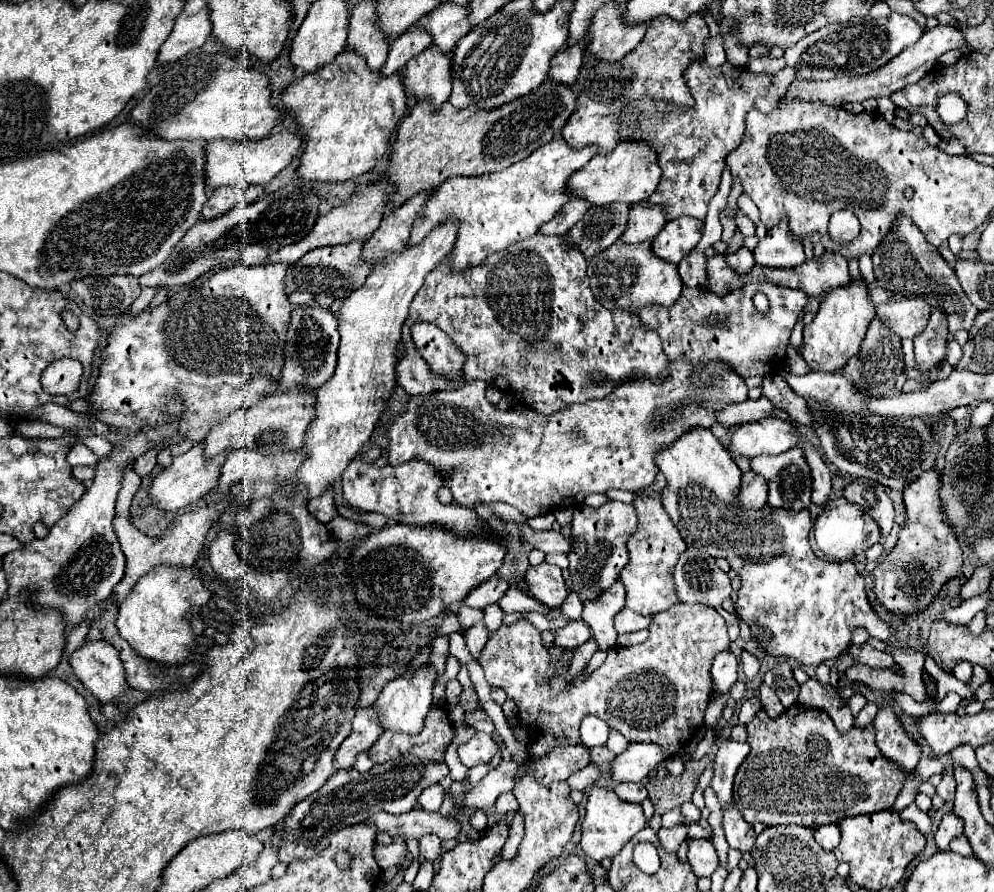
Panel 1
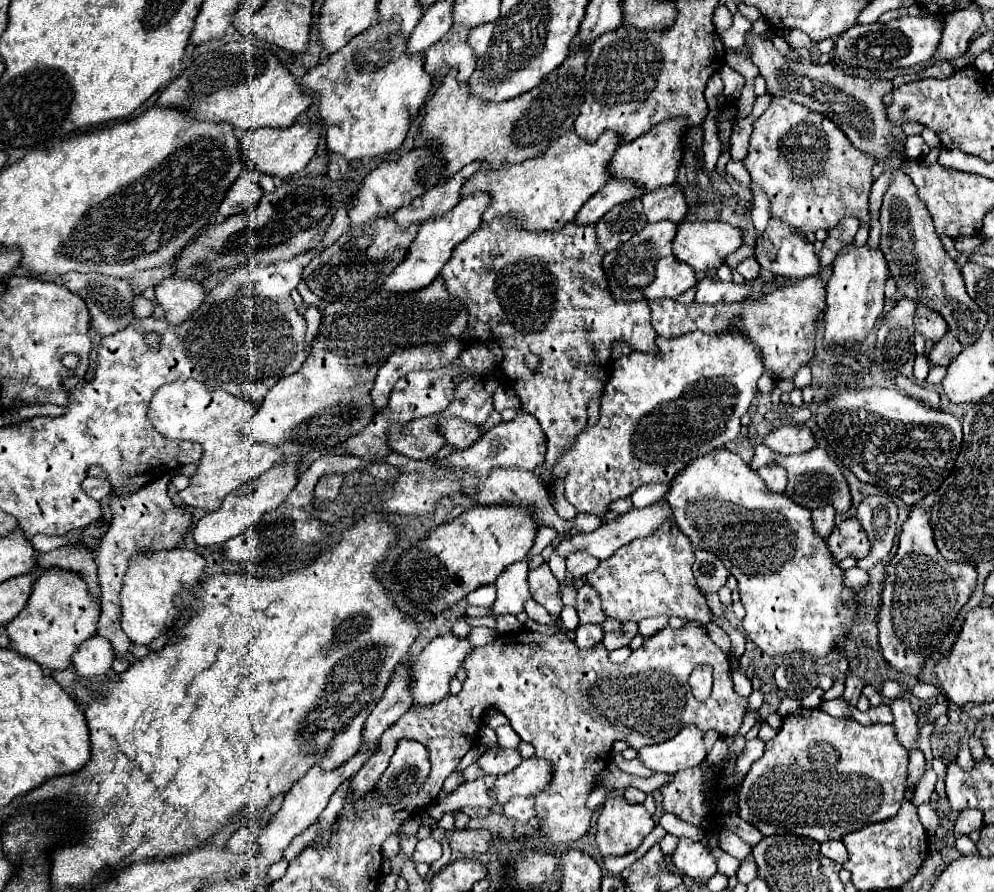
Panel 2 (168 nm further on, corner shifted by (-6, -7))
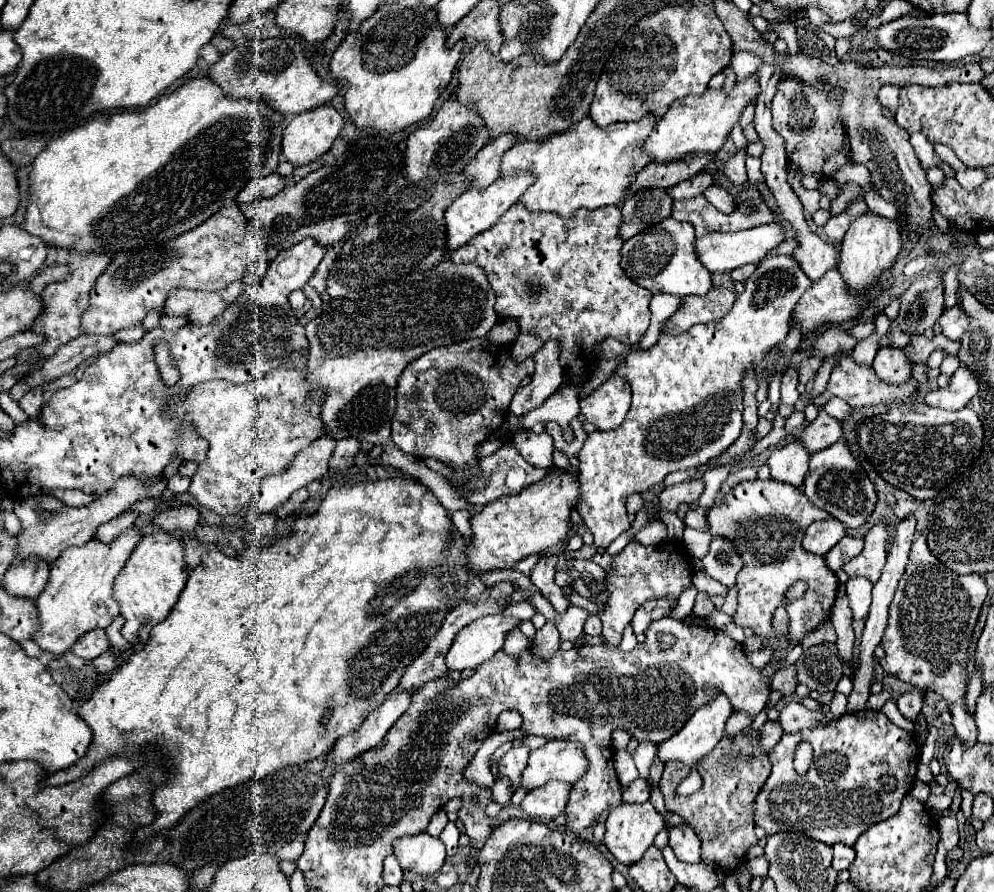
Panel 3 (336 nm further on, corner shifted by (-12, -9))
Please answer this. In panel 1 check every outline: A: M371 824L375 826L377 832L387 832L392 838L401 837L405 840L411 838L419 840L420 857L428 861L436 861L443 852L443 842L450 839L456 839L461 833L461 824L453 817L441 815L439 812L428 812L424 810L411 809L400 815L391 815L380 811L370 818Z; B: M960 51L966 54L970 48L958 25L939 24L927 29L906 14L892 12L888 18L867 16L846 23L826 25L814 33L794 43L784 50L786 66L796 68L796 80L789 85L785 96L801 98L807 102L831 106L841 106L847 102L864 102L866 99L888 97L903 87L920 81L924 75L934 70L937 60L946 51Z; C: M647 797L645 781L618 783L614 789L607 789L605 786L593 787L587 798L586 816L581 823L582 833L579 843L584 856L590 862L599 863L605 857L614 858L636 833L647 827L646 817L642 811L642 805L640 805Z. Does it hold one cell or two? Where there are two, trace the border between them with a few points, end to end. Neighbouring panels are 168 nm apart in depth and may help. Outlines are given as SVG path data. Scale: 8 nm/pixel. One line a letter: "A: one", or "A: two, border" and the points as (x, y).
A: two, border (418, 839), (424, 834), (432, 833), (442, 842)
B: two, border (925, 28), (916, 42), (882, 66), (865, 74), (839, 75), (827, 79), (796, 79)
C: two, border (613, 789), (624, 800), (639, 804)

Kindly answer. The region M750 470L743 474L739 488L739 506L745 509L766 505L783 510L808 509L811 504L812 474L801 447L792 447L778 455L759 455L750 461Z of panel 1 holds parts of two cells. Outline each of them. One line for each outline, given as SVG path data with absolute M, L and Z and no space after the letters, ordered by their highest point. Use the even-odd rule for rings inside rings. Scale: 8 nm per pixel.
M792 447L778 455L759 455L750 461L750 467L766 479L769 488L767 505L783 510L808 509L811 504L812 474L801 447Z
M752 468L743 474L739 488L739 506L745 509L759 508L767 505L769 488L766 479Z

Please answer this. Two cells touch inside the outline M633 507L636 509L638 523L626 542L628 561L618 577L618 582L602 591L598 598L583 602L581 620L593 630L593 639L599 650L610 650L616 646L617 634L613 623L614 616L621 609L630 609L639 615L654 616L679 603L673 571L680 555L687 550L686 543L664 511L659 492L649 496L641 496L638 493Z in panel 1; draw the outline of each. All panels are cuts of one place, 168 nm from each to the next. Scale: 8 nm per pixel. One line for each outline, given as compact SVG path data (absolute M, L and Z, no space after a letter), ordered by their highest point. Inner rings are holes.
M659 492L649 496L638 493L633 507L636 509L638 523L626 542L628 561L618 579L626 591L625 608L639 615L654 616L679 603L673 571L687 546L678 528L664 511Z
M618 580L609 589L602 591L598 598L583 602L581 620L593 630L593 639L599 650L610 650L617 644L614 616L625 609L625 597L625 587Z

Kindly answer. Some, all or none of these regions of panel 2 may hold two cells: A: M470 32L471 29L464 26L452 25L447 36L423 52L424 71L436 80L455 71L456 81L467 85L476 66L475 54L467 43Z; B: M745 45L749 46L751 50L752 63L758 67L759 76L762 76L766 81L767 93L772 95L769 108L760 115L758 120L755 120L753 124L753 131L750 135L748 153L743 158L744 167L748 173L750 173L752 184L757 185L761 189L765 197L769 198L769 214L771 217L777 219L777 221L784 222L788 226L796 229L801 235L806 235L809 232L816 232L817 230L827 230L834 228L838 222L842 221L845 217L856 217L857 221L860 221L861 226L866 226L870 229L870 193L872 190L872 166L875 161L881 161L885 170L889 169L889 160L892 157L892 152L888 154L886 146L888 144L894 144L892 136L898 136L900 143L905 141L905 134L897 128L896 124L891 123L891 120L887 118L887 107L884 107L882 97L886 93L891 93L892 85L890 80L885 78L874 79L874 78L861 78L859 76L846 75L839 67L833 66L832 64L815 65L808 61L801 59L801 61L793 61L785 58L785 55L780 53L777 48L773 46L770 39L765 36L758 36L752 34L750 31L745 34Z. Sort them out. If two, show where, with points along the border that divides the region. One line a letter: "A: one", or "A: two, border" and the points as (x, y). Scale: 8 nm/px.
A: one
B: two, border (773, 97), (782, 96), (792, 99), (831, 119), (858, 148), (871, 153), (875, 160)

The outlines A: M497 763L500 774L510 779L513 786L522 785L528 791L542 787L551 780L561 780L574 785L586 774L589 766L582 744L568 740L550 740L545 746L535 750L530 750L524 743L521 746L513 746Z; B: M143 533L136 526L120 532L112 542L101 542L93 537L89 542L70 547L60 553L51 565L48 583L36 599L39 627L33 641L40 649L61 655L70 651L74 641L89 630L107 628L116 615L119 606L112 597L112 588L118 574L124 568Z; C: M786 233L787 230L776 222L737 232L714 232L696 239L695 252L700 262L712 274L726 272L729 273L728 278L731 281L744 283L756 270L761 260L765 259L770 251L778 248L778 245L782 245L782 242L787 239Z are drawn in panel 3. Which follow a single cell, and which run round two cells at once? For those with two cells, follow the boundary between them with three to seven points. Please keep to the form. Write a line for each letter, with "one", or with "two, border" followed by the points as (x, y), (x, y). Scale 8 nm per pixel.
A: two, border (531, 750), (528, 756), (528, 763), (520, 776), (521, 784)
B: one
C: two, border (756, 265), (754, 263), (745, 263), (728, 272)

